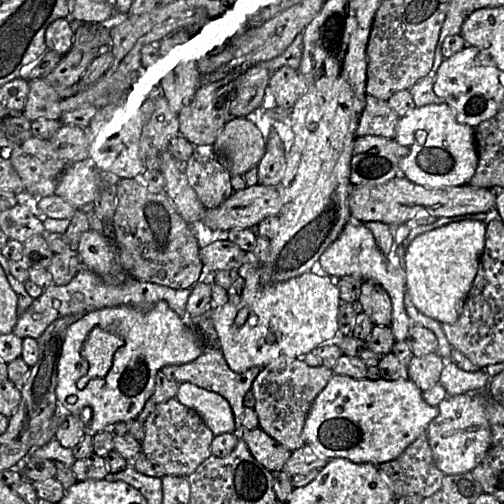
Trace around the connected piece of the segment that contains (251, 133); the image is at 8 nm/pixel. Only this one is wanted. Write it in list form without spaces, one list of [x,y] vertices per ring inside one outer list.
[[[246,117],[230,118],[219,132],[212,151],[222,157],[231,175],[244,176],[248,170],[258,166],[265,154],[265,139],[259,128]]]

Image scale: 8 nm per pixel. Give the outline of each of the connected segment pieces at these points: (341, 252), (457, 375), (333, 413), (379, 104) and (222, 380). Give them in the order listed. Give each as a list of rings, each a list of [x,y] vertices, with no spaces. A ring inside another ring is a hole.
[[[351,220],[344,226],[338,238],[322,253],[318,260],[324,272],[331,278],[343,276],[361,277],[364,281],[378,282],[389,294],[392,302],[391,329],[397,341],[406,340],[411,326],[404,304],[406,273],[403,268],[394,267],[380,251],[372,232],[359,220]]]
[[[450,362],[443,368],[439,382],[446,389],[448,396],[456,396],[486,392],[490,380],[491,377],[483,369],[467,372]]]
[[[334,374],[310,408],[303,426],[304,443],[317,455],[330,459],[345,458],[354,463],[370,463],[376,466],[394,460],[423,432],[427,432],[430,422],[439,414],[438,406],[428,405],[422,393],[409,378],[370,380]]]
[[[367,94],[356,134],[357,136],[372,135],[394,139],[399,118],[387,101]]]
[[[204,347],[203,353],[195,360],[185,364],[166,365],[161,368],[164,375],[174,379],[178,383],[190,382],[203,389],[213,391],[224,397],[230,404],[234,415],[236,431],[242,429],[243,418],[243,398],[252,387],[254,379],[259,374],[262,367],[251,367],[244,372],[232,371],[220,348]]]

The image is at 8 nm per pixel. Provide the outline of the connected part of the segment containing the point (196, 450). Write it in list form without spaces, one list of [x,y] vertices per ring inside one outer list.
[[[176,397],[156,404],[144,423],[141,451],[156,462],[167,475],[187,477],[206,460],[211,453],[214,435],[193,409],[181,404]]]

